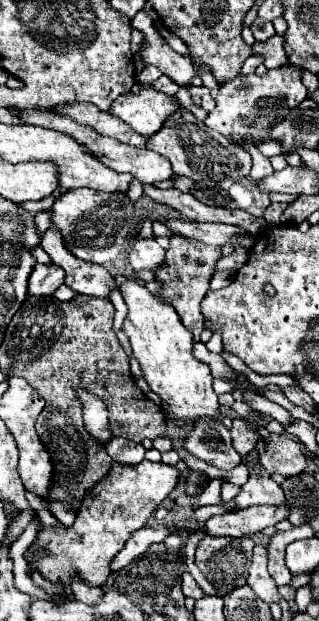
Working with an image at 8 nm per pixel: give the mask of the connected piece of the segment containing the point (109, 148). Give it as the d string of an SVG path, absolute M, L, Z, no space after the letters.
M18 109L20 117L24 123L32 123L32 125L40 125L40 127L46 127L46 129L54 129L54 131L60 131L60 133L66 133L70 137L74 137L78 143L82 143L86 147L88 153L92 153L94 157L98 157L104 165L108 165L110 169L118 171L118 173L130 173L132 177L140 179L142 183L148 183L148 185L154 185L156 181L166 181L166 179L172 179L174 177L174 171L172 171L172 165L170 161L166 161L166 157L154 153L154 151L148 151L148 149L138 149L138 147L130 147L130 145L124 145L124 143L118 143L114 141L112 137L100 137L94 129L86 129L84 125L78 125L74 123L72 119L68 117L60 117L60 115L54 115L54 113L48 113L48 111L42 111L42 109Z

